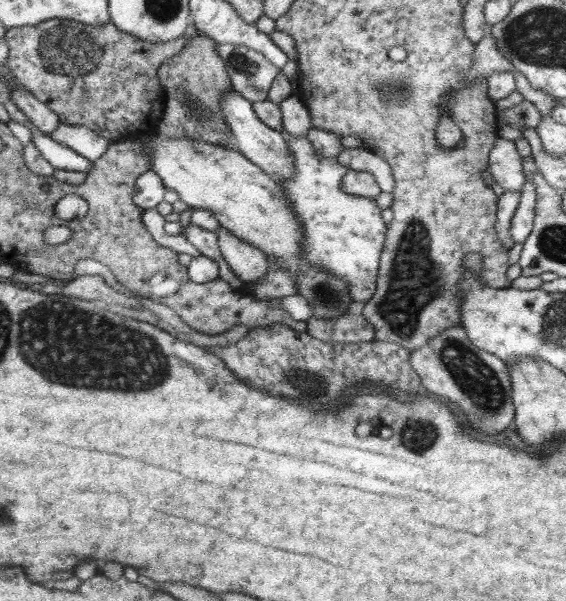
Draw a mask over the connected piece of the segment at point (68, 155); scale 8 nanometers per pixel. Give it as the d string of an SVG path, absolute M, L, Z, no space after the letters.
M34 134L31 142L55 169L87 173L93 165L91 160L80 156L69 146L56 142L49 135Z

